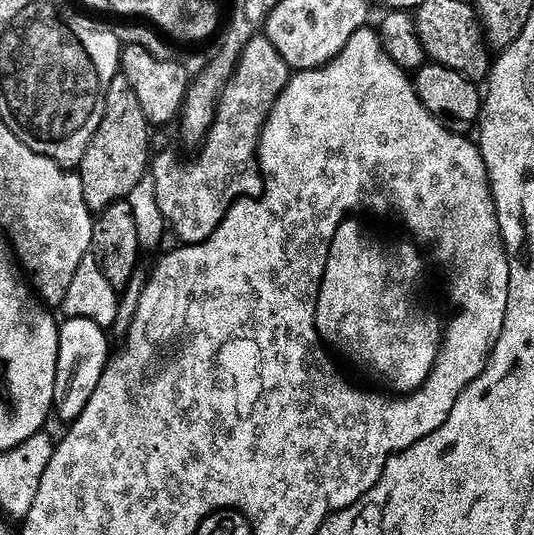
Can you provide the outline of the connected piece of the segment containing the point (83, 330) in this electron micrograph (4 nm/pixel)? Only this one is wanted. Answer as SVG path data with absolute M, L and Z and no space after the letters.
M72 318L68 320L68 323L65 324L64 327L60 330L60 350L58 346L58 353L55 355L54 358L54 377L59 386L59 394L58 394L58 401L55 403L54 406L54 414L61 418L64 421L64 424L71 424L75 422L76 417L79 416L80 413L86 408L86 404L90 400L90 396L94 396L94 388L98 388L98 380L102 380L102 376L104 375L104 369L107 368L108 363L110 361L110 353L108 354L108 338L106 335L105 327L103 326L96 326L92 322L85 321L84 318Z

